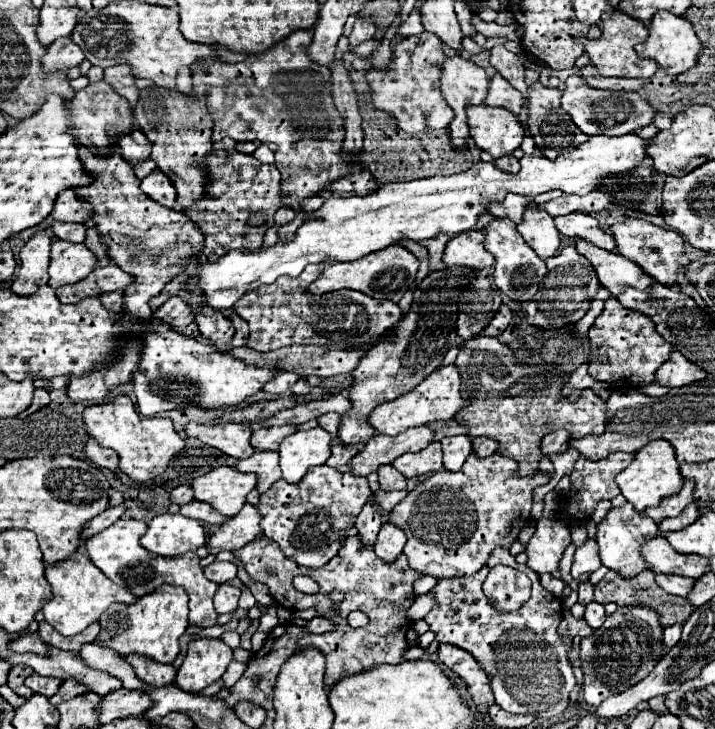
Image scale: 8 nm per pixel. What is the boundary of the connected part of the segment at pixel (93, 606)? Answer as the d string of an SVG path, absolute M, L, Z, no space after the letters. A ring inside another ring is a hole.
M77 551L67 561L61 561L57 565L47 565L45 577L53 587L53 599L45 603L43 615L49 625L53 625L61 635L77 635L83 629L87 629L91 623L99 621L99 617L107 611L107 607L115 601L119 603L135 603L137 597L131 595L127 589L117 587L111 579L99 571L83 551Z

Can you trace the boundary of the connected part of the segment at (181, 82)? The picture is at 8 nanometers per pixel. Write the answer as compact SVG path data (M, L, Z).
M181 69L179 77L177 77L177 91L181 93L191 93L191 71L189 69Z

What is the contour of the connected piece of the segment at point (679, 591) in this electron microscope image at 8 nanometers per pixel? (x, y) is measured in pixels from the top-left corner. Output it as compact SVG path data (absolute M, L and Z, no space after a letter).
M657 575L657 583L659 583L667 593L685 597L685 595L691 591L695 579L689 579L689 577L683 577L683 575L679 575L679 577L677 577L677 575Z

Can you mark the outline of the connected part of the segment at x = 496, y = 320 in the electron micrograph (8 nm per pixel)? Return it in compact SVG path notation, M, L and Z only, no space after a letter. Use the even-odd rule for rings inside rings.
M503 305L499 311L497 311L497 315L493 317L493 321L483 329L483 333L485 335L501 335L507 327L509 327L509 323L511 323L511 317L513 317L513 313L511 313L511 309L507 307L507 305Z

